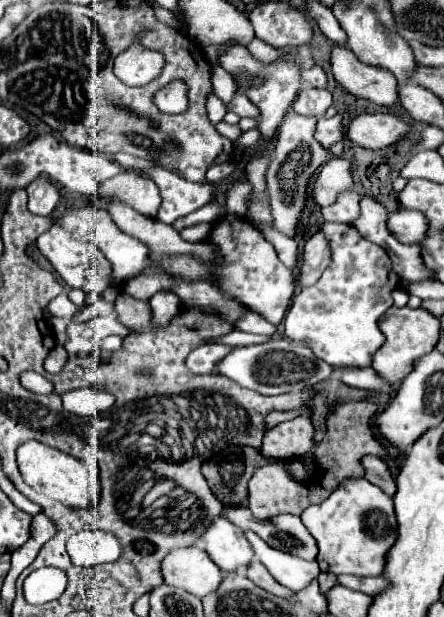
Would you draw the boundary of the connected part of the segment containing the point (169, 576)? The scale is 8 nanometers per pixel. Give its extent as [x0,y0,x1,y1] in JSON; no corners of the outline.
[162,547,222,597]

